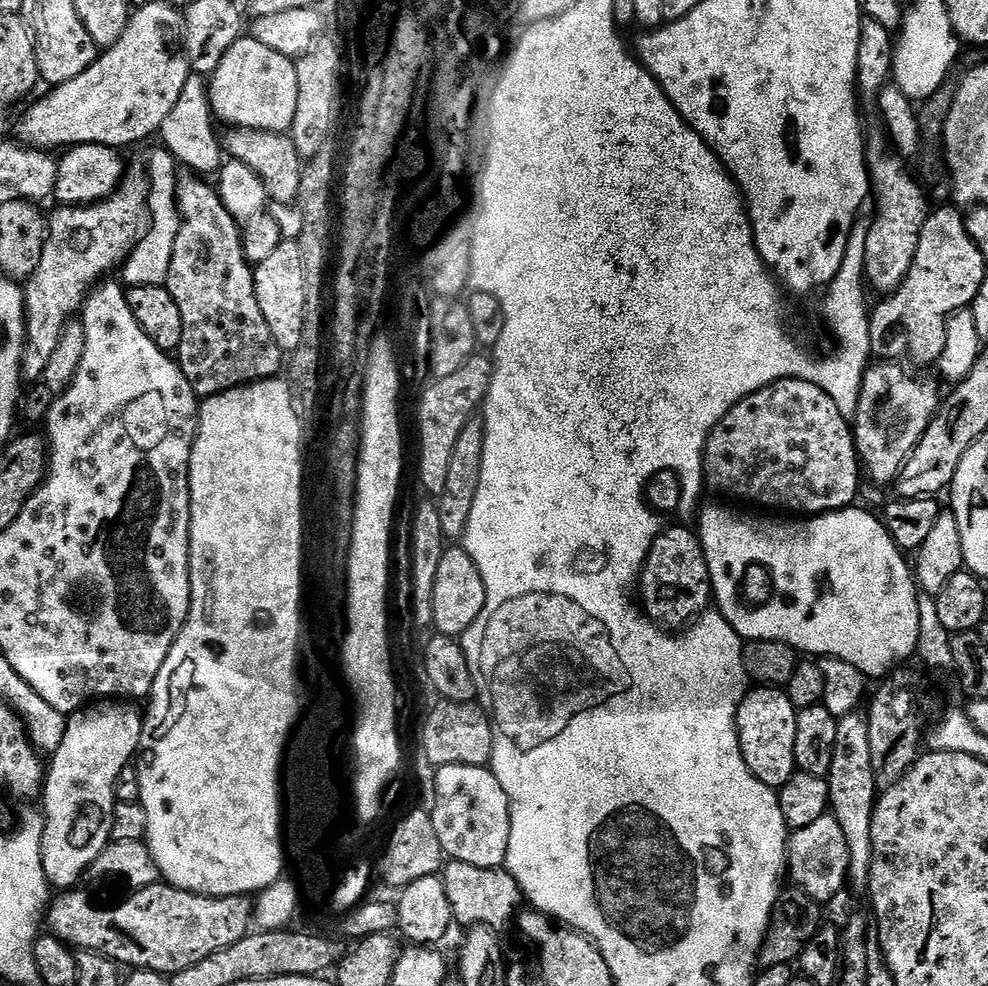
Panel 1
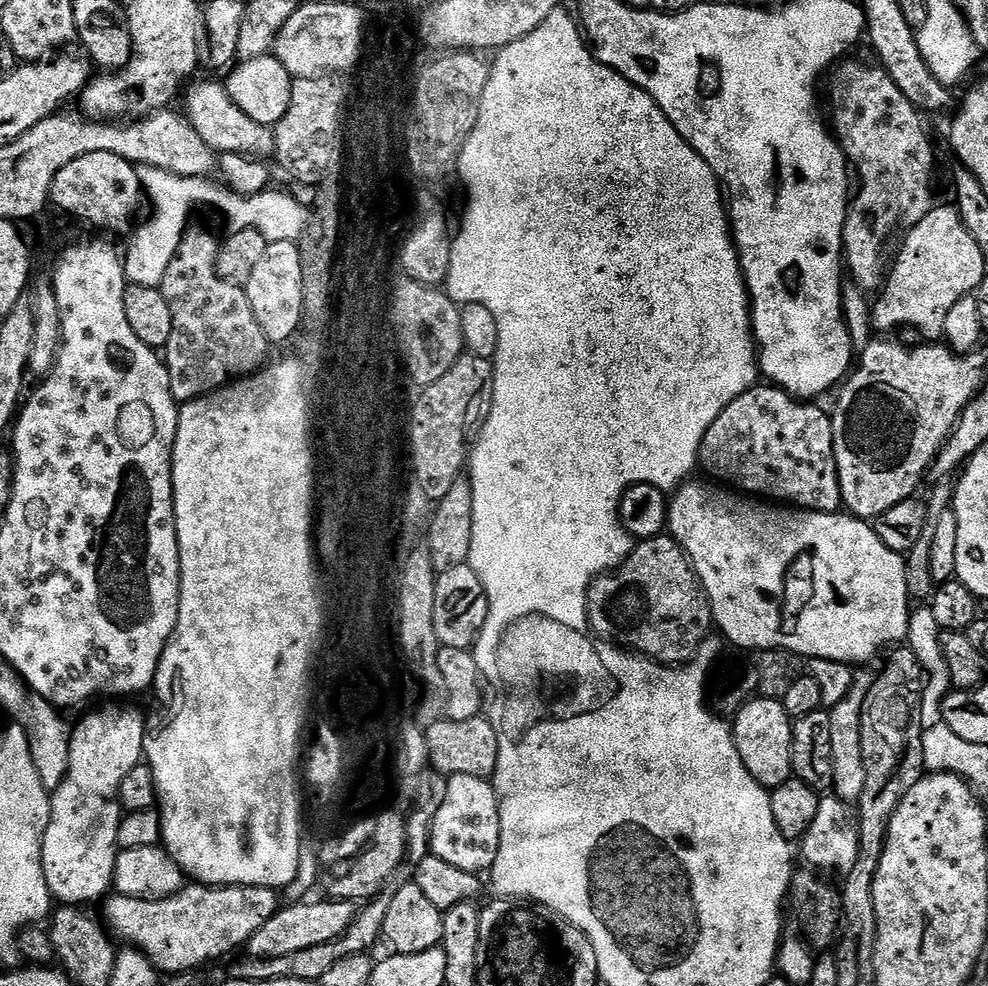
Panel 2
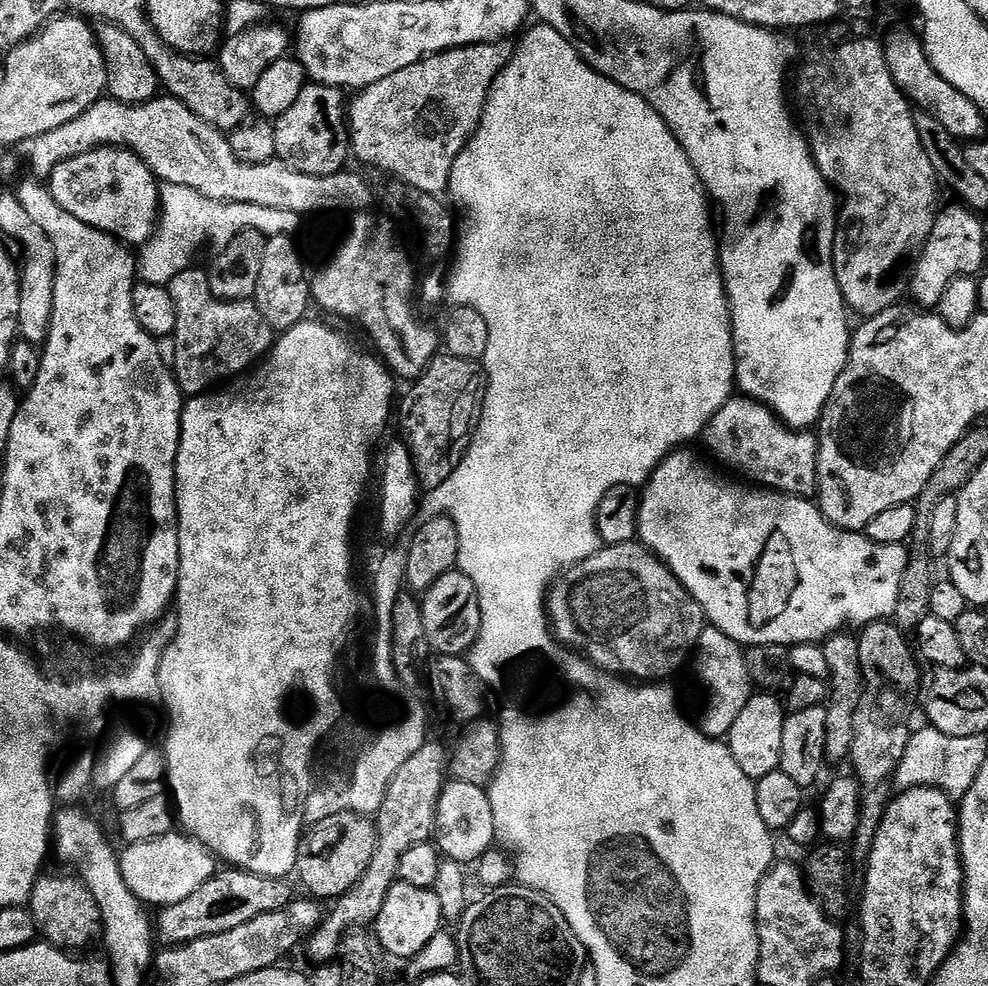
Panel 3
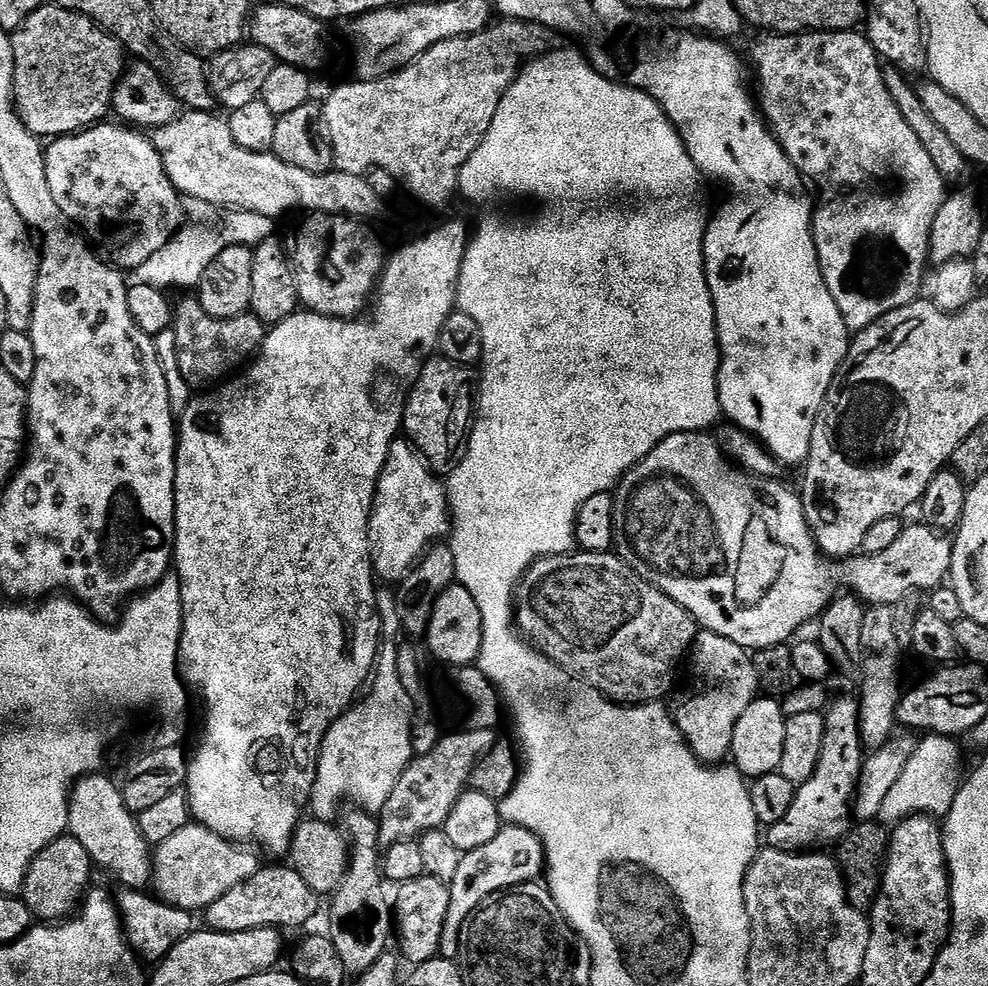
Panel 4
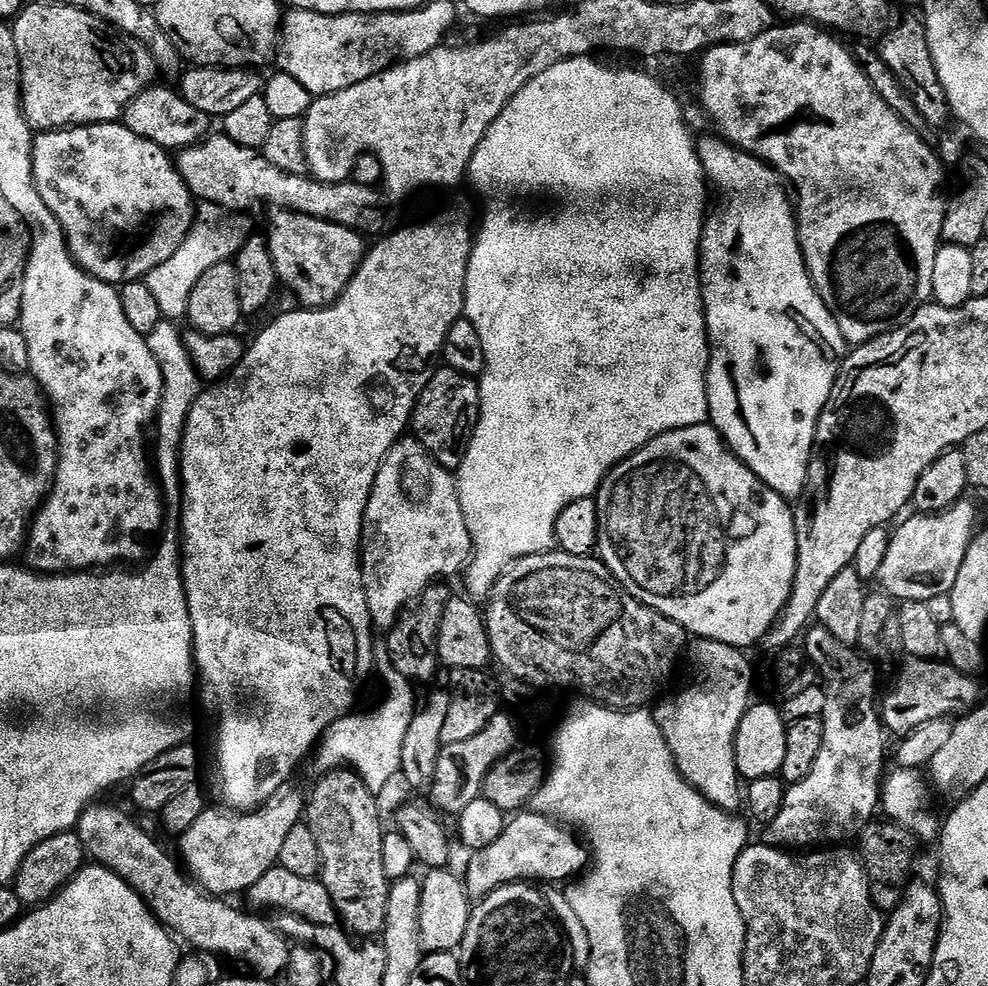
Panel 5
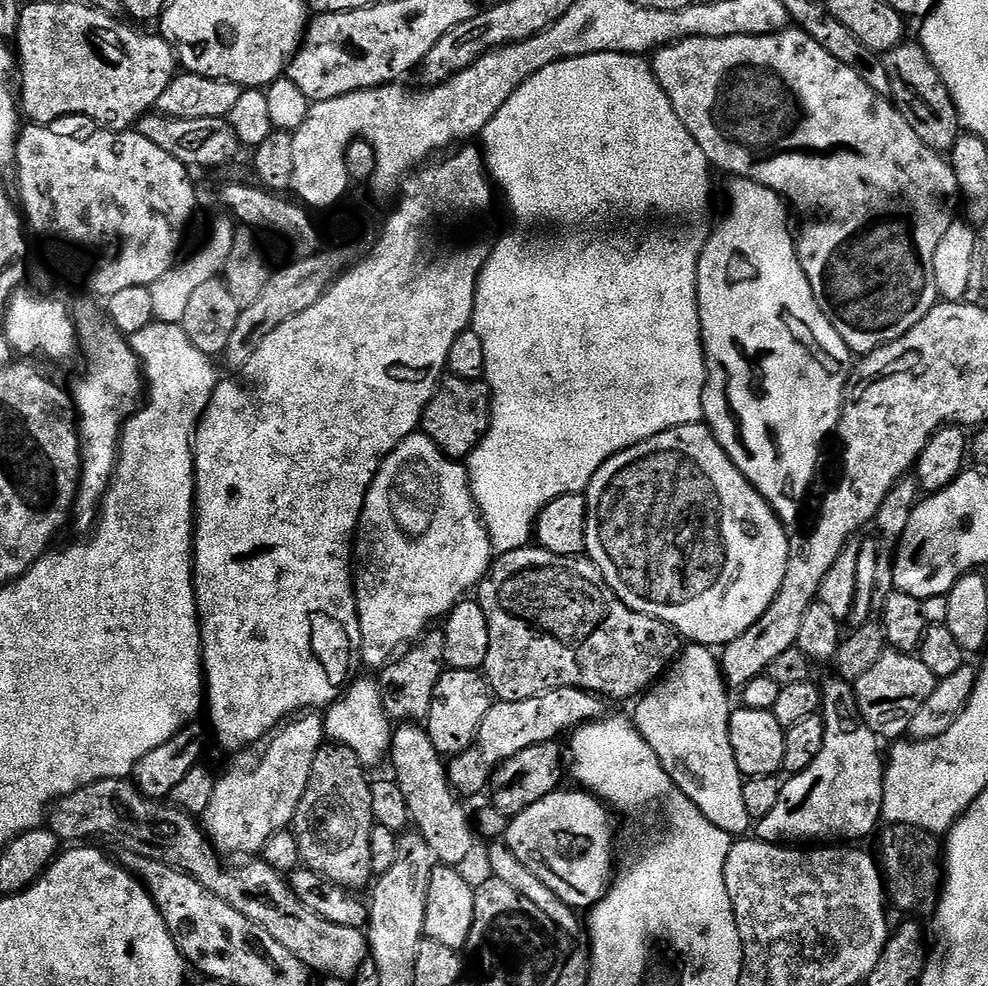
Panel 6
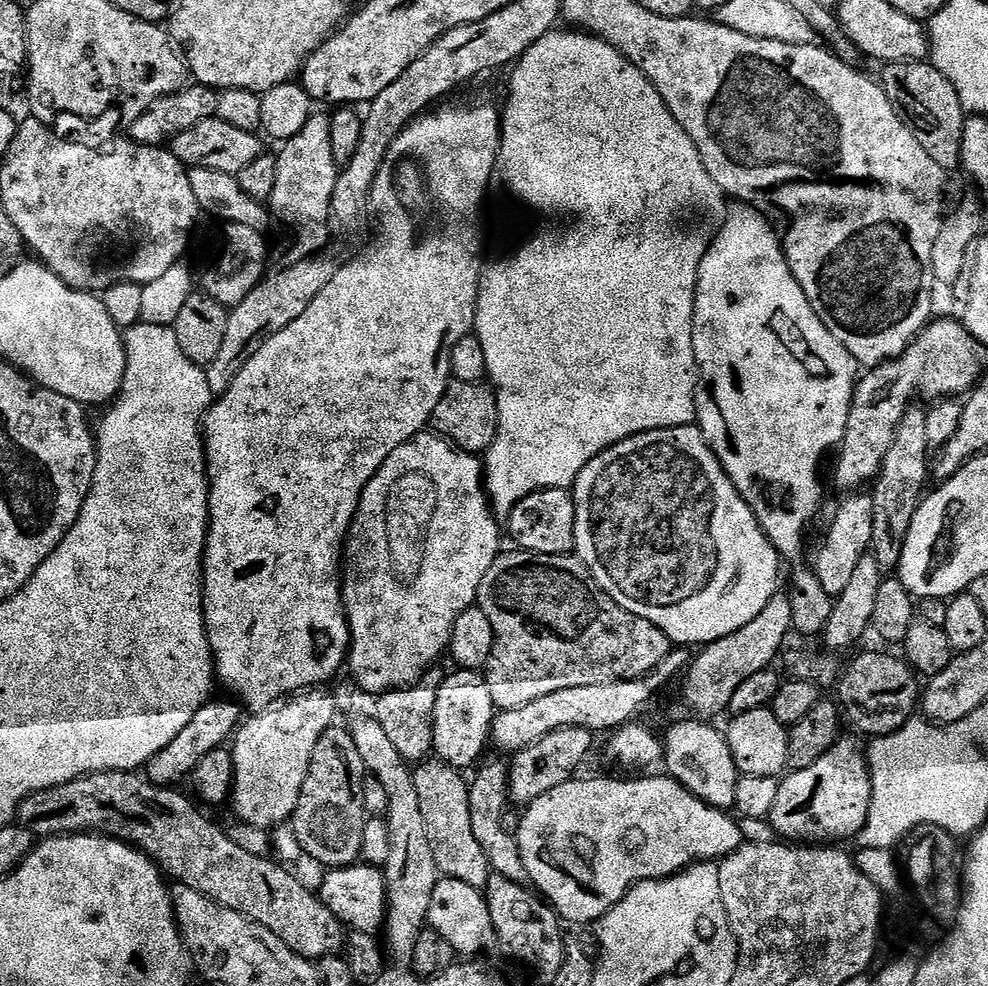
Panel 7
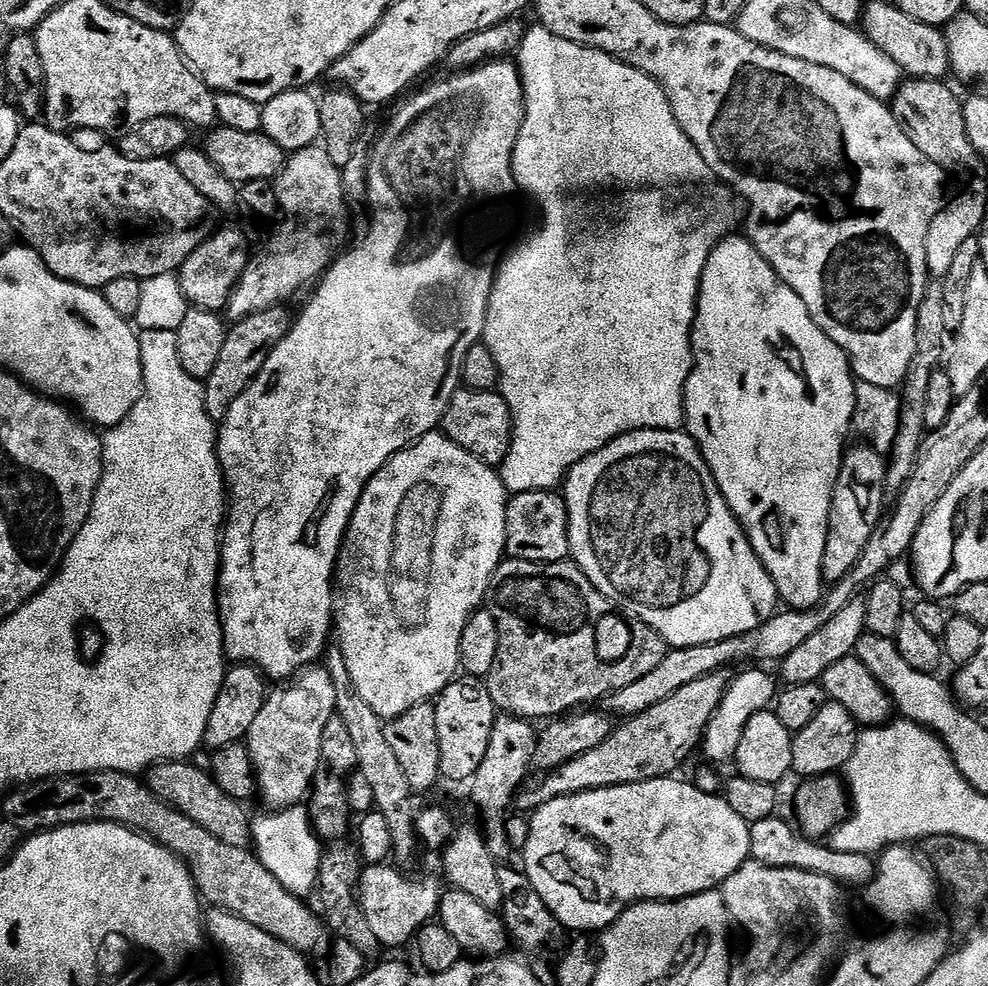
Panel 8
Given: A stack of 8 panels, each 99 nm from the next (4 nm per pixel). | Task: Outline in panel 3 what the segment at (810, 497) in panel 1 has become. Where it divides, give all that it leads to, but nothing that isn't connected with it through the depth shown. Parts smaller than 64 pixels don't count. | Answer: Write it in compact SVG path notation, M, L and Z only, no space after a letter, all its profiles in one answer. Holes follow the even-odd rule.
M747 398L728 400L718 414L710 418L702 433L703 440L726 467L737 472L737 477L745 476L740 478L753 485L773 492L784 492L787 496L812 498L817 495L819 439L811 431L797 430L783 424L780 417L765 404Z

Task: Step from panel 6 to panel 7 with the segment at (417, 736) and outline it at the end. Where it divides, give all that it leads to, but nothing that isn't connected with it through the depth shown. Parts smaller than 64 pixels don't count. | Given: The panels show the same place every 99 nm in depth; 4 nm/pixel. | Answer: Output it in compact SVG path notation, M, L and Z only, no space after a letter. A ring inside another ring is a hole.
M436 758L419 763L413 769L418 803L425 819L430 850L433 851L437 871L443 876L458 878L467 885L485 889L492 875L482 847L475 839L470 821L469 783L457 769Z

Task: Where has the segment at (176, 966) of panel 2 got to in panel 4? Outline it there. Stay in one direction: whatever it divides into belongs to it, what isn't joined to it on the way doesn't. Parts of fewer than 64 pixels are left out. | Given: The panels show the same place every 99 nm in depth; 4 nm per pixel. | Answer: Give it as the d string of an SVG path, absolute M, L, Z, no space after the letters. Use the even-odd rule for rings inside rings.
M276 862L273 868L262 866L250 878L238 882L222 894L203 913L204 920L209 929L214 932L241 932L242 930L254 930L255 928L300 928L316 912L316 900L318 894L306 886L302 874L298 874L295 868Z

